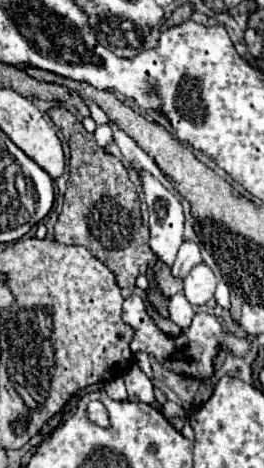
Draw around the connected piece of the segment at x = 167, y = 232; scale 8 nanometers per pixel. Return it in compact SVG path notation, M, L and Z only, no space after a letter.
M140 172L140 178L144 184L146 204L150 212L148 244L160 262L164 262L166 266L172 266L176 252L184 242L182 204L158 180L154 180L154 176Z

